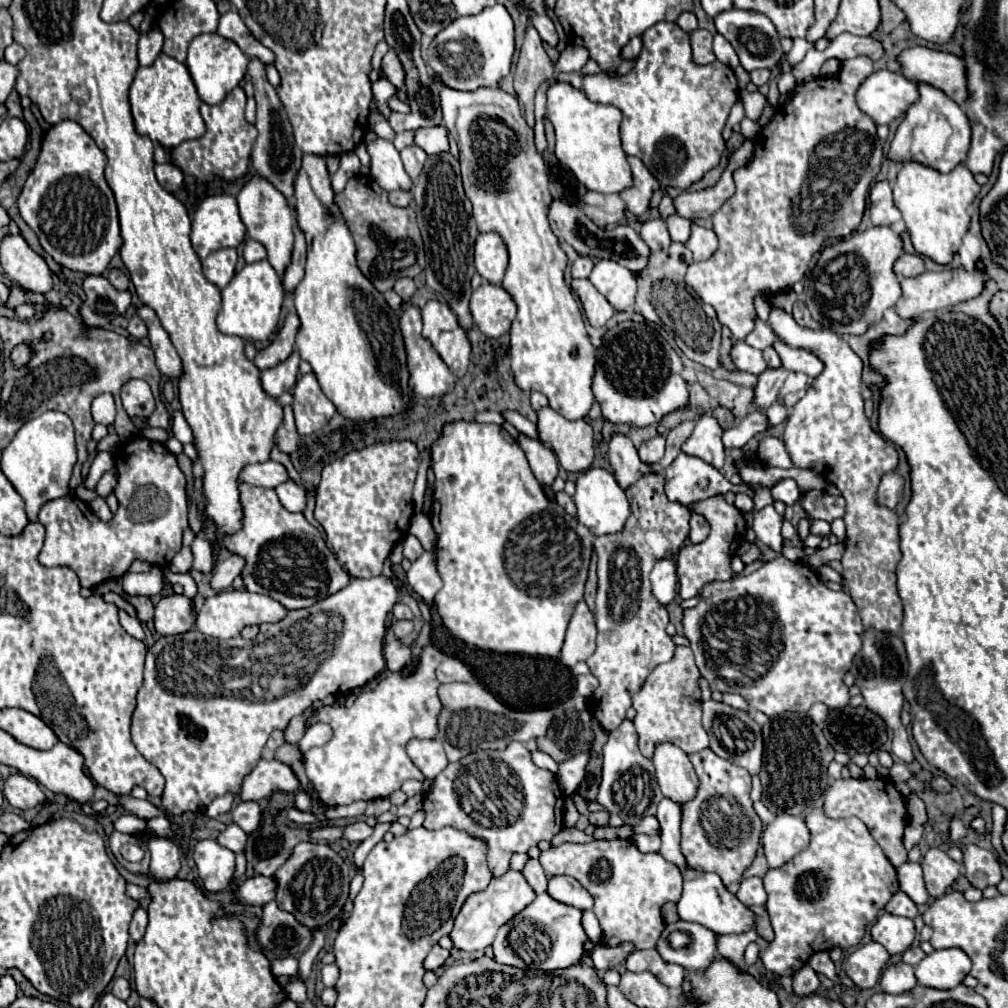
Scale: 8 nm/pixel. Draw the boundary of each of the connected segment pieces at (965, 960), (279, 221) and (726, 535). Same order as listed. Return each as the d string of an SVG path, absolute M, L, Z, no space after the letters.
M960 948L934 950L916 966L916 980L922 986L936 990L956 988L970 972L972 962Z
M254 176L240 190L238 208L240 208L240 218L242 218L244 226L246 226L248 238L264 244L264 248L268 252L266 260L272 264L272 268L282 278L286 268L292 262L292 244L294 244L294 232L292 232L294 218L292 218L292 208L288 204L288 200L270 182L264 182L264 178Z
M716 494L712 498L694 502L688 506L690 512L700 514L706 518L706 522L710 524L710 534L702 544L690 544L686 542L680 548L680 554L676 556L676 574L678 574L678 582L680 582L680 598L692 598L698 594L700 586L712 582L712 580L730 580L732 578L732 568L730 568L730 560L732 556L738 552L740 542L742 542L742 530L746 530L746 522L742 512L738 512L736 506L726 504L722 494Z

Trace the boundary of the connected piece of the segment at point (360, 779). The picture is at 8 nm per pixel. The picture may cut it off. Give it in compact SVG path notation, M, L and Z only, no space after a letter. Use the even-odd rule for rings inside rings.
M428 646L420 666L410 676L394 672L374 688L362 690L350 708L322 706L308 716L306 722L326 722L332 728L332 738L324 746L314 746L304 754L306 776L326 806L386 798L410 778L424 780L406 754L406 742L410 738L436 736L436 714L440 714L436 690L440 682L434 670L442 658L444 654L440 650Z

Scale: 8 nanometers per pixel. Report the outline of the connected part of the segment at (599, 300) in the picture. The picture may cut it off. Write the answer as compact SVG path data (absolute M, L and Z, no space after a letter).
M572 280L572 292L578 294L584 314L592 326L604 326L614 316L610 302L590 284L590 280Z

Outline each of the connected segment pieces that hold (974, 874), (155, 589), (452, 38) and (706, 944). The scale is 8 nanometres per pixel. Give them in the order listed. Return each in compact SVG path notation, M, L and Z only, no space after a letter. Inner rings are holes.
M968 844L964 848L964 868L970 884L980 890L1002 880L1000 862L996 860L996 856L990 850L984 850L976 844Z
M152 566L144 574L124 574L122 586L126 594L132 596L156 596L164 590L164 570L158 566Z
M502 4L484 8L474 16L460 16L444 28L426 48L426 62L438 82L452 90L478 90L498 86L508 76L514 54L514 24Z
M676 922L676 924L668 924L658 942L656 942L656 950L658 954L662 956L662 960L666 962L672 962L672 964L678 964L686 970L702 970L706 966L712 964L712 958L716 956L716 934L712 934L712 930L704 928L704 926L696 926L692 922ZM674 930L682 930L682 932L688 932L692 942L686 946L686 948L680 948L680 950L674 950L668 942L668 936L674 932Z

